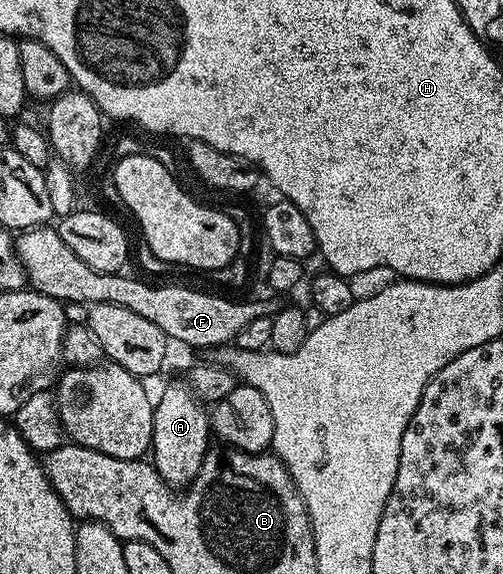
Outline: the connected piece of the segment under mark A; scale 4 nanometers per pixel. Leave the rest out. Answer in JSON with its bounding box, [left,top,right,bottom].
[150,386,210,489]

